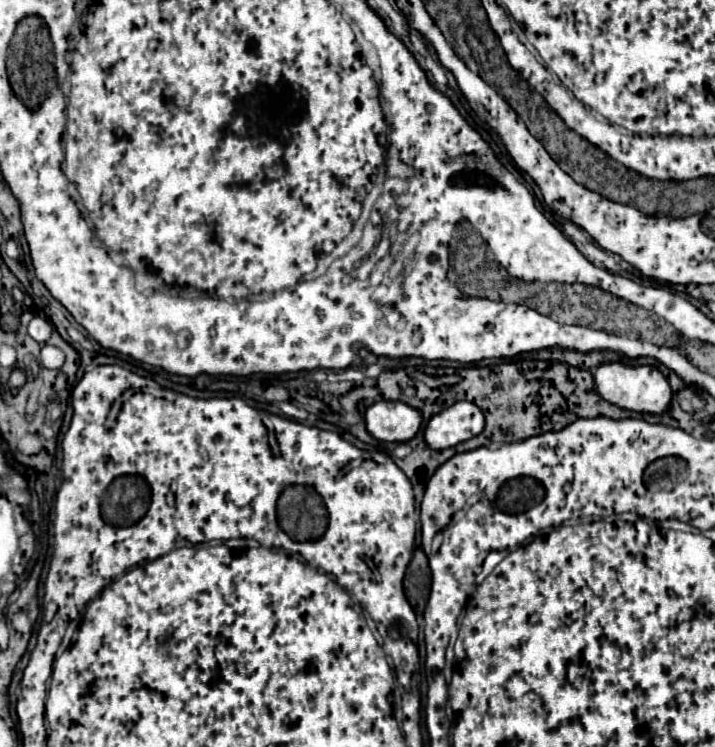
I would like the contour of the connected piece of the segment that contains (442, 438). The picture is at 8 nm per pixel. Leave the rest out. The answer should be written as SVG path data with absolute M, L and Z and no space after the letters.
M456 401L454 405L430 417L424 429L424 441L430 449L440 451L476 437L482 429L482 411L470 401Z

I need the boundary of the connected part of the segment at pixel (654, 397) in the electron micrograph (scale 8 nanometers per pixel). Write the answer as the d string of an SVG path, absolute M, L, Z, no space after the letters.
M622 361L614 363L602 363L594 371L594 387L596 393L602 395L612 405L618 405L622 409L630 409L636 413L654 413L660 415L668 409L670 399L672 399L672 389L666 381L666 377L650 365L628 365Z

